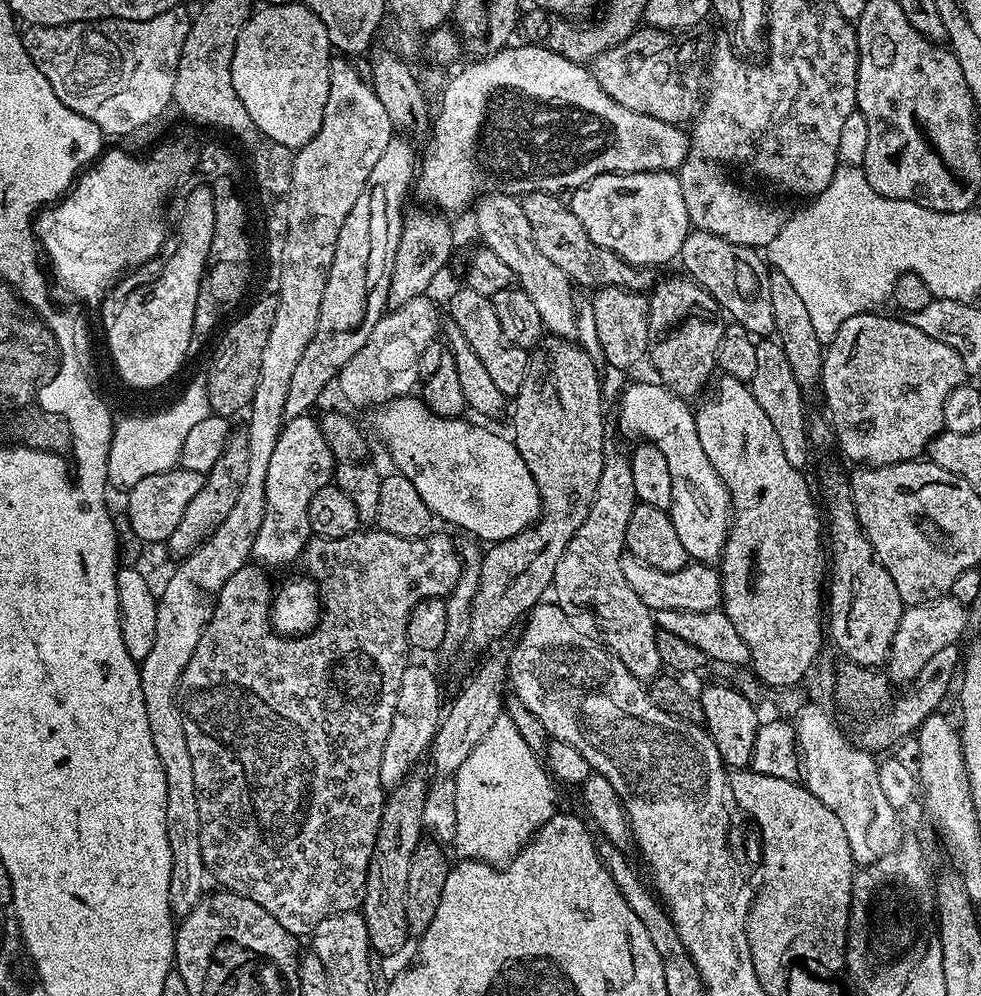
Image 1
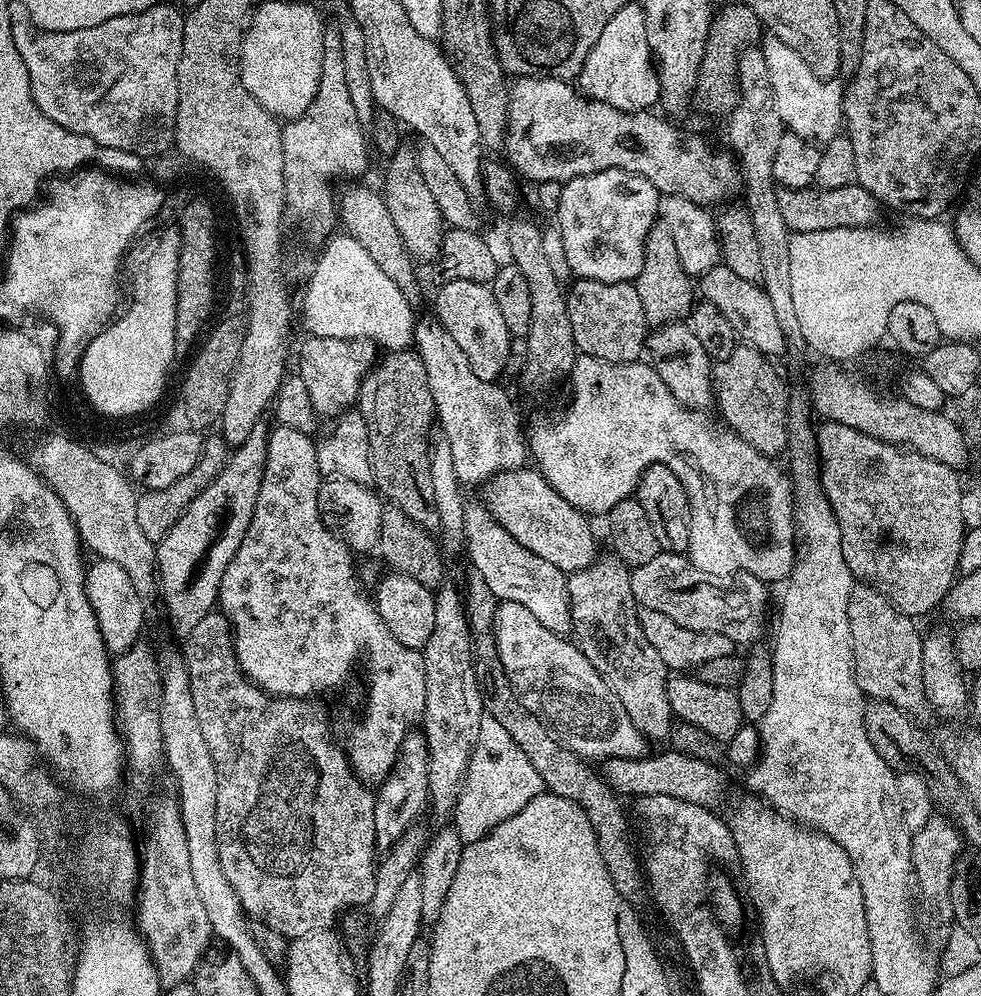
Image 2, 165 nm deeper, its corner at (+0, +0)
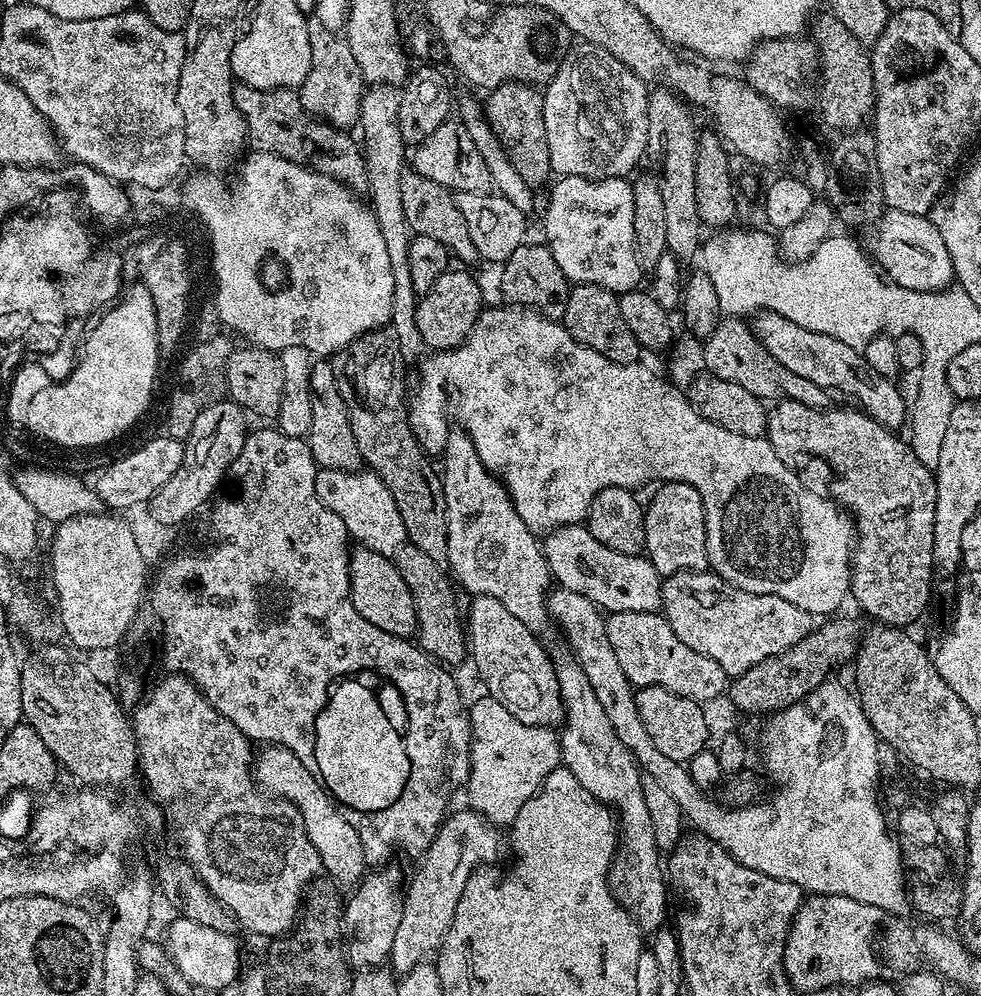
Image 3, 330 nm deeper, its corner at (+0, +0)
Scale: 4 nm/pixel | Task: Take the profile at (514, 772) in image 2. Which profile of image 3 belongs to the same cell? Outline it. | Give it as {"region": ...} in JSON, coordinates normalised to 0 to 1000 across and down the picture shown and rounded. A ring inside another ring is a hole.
{"region":[[[496,697],[490,703],[480,704],[476,712],[477,724],[481,730],[481,750],[477,753],[477,803],[480,814],[493,820],[498,827],[507,829],[521,828],[523,821],[536,809],[536,805],[545,799],[555,789],[555,783],[566,771],[572,770],[571,741],[563,731],[554,731],[547,727],[528,725],[512,705]]]}

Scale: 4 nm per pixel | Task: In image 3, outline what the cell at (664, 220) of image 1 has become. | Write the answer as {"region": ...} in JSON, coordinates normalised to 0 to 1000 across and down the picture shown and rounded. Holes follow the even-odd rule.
{"region":[[[572,177],[566,182],[555,213],[555,237],[565,263],[583,285],[604,285],[626,294],[642,293],[653,288],[654,270],[646,247],[646,191],[644,181],[619,177],[617,181],[599,181],[595,177]]]}

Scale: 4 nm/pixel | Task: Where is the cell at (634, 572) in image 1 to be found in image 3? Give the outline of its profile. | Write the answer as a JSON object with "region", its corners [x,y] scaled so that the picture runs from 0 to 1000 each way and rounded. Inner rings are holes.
{"region":[[[725,572],[716,574],[688,574],[686,578],[676,579],[675,617],[681,623],[683,633],[703,649],[703,653],[712,653],[712,657],[720,657],[720,661],[728,661],[736,673],[744,681],[756,678],[773,665],[781,665],[781,661],[789,661],[789,657],[797,657],[805,653],[813,645],[823,641],[830,630],[830,620],[822,612],[813,612],[809,604],[801,604],[801,600],[793,600],[789,596],[765,596],[760,592],[750,590]]]}

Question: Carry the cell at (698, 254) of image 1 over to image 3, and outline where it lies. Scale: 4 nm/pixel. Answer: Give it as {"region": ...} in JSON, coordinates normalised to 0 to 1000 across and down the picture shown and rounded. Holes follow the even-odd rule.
{"region":[[[776,311],[770,314],[766,318],[765,328],[773,343],[777,343],[777,347],[781,347],[781,351],[785,351],[785,355],[789,355],[789,359],[801,367],[801,371],[809,371],[813,380],[822,380],[829,391],[857,394],[864,401],[861,403],[872,404],[876,413],[891,420],[903,431],[916,432],[923,429],[924,402],[922,406],[920,396],[909,387],[910,383],[906,379],[895,376],[885,366],[880,352],[867,350],[843,335],[819,330],[805,319],[789,313]]]}

